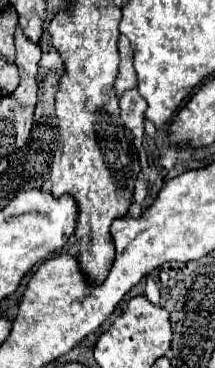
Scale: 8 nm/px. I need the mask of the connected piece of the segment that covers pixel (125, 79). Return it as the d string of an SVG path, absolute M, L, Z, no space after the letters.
M120 35L120 39L118 39L118 51L120 51L120 71L118 71L114 87L116 87L116 93L120 97L126 89L136 87L136 71L134 71L134 65L132 65L130 41L124 35Z

